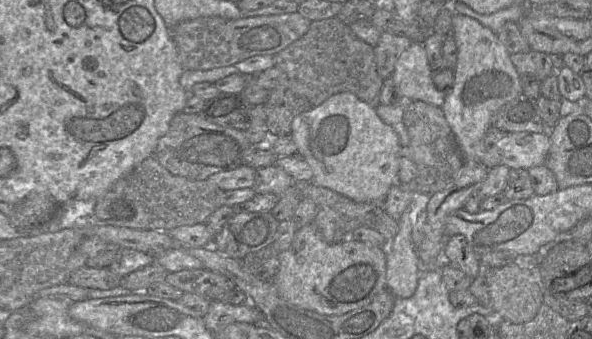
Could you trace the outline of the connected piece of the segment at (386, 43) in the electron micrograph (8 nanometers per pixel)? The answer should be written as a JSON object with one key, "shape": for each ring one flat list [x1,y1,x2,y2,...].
{"shape":[[389,31,382,32,374,47,374,55,378,74,383,80,392,76,396,61,412,43,407,37,394,35]]}

